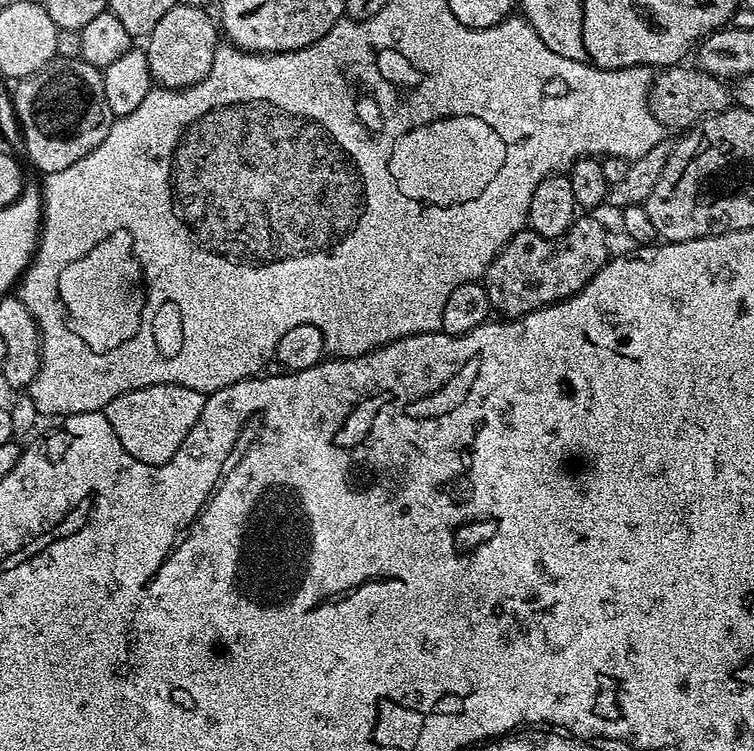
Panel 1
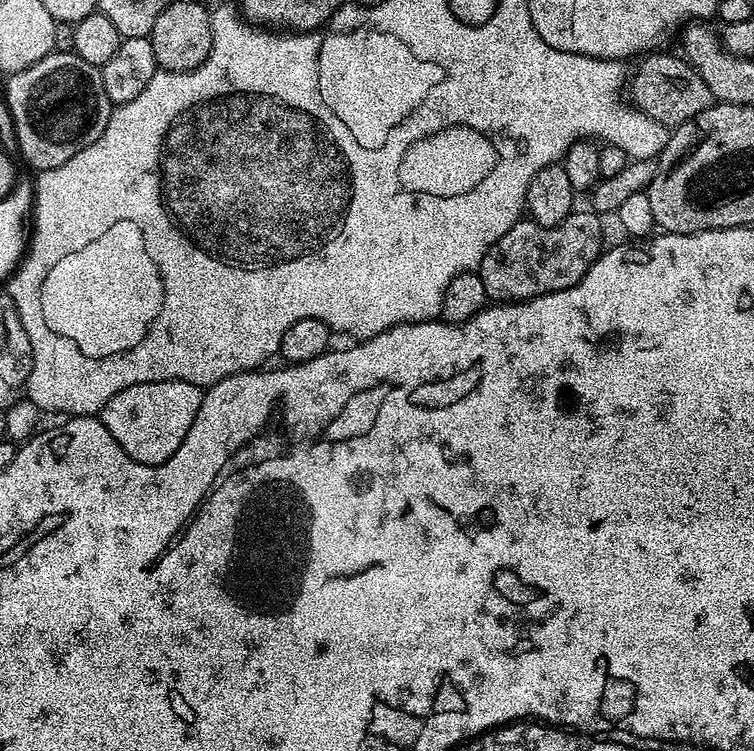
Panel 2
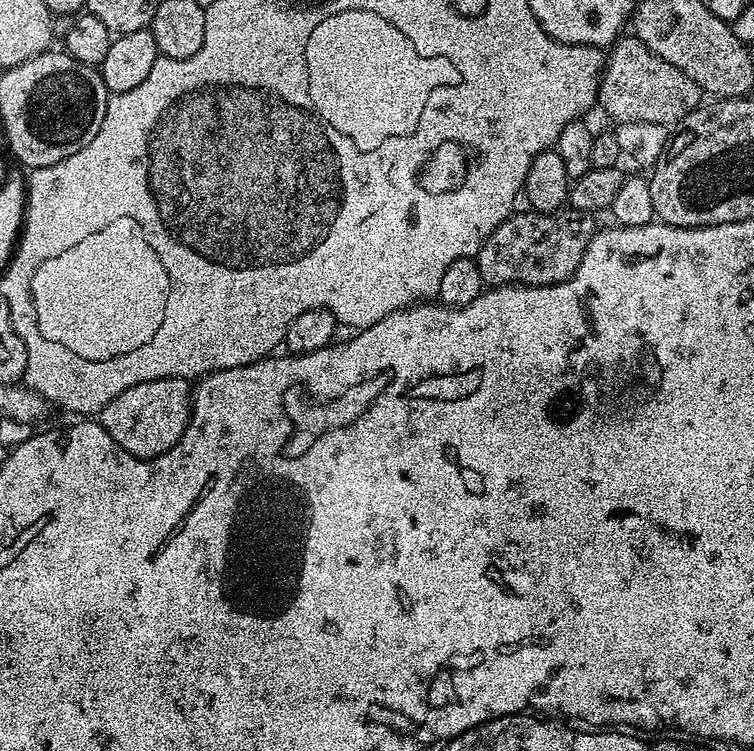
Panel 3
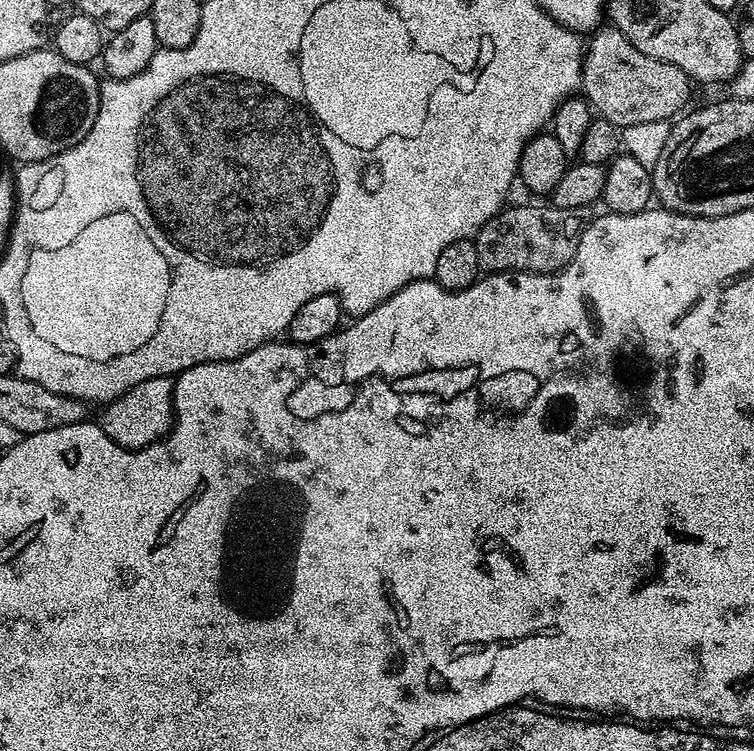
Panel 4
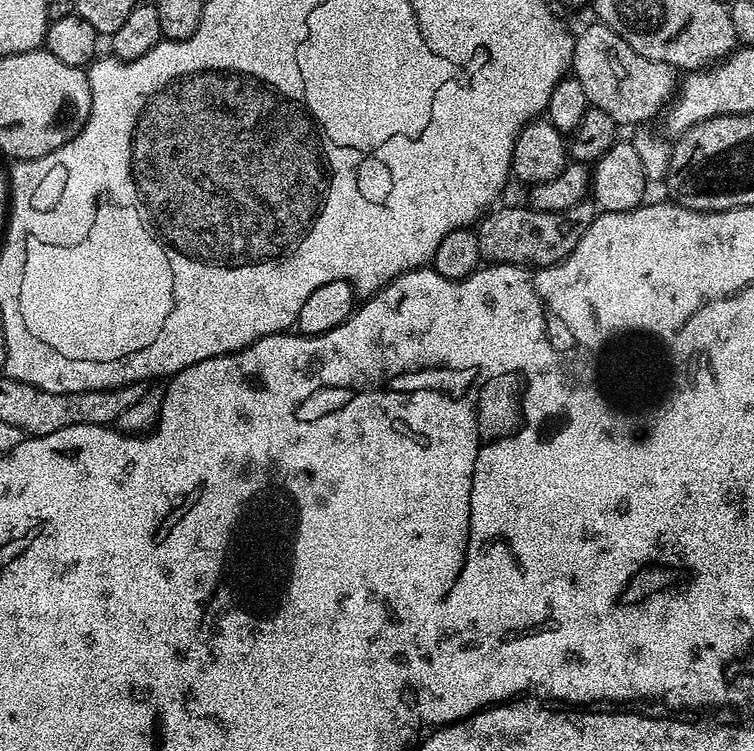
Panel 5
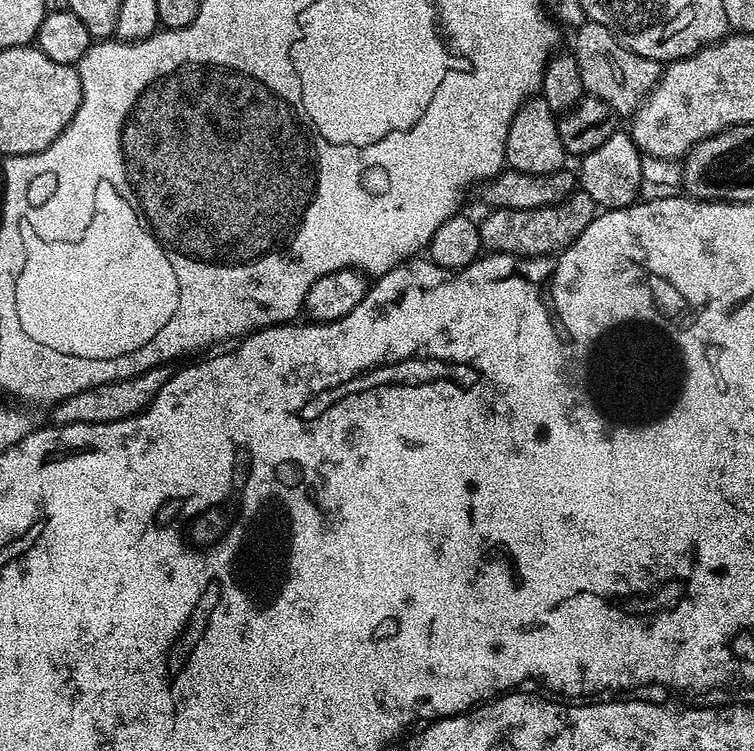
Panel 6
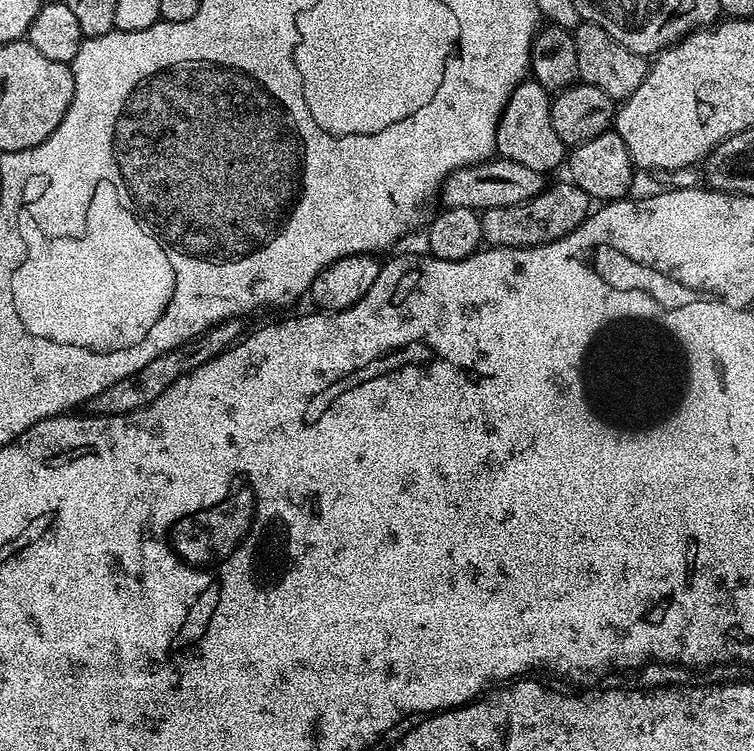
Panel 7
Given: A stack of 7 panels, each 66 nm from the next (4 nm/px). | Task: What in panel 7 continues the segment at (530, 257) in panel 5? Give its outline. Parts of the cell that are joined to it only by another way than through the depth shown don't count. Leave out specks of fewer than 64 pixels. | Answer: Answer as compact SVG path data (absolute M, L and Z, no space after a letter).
M574 183L556 184L545 187L542 194L522 202L518 206L485 208L479 213L480 239L494 248L533 248L549 244L570 234L590 215L590 197Z

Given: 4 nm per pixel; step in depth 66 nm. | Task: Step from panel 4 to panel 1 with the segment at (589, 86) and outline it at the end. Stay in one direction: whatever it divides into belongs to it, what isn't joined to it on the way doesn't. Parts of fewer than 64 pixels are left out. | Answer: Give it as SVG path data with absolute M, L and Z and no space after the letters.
M673 66L655 73L652 88L648 91L648 105L651 113L665 129L687 130L699 120L714 113L725 112L733 107L734 92L725 81L701 72L697 67Z

